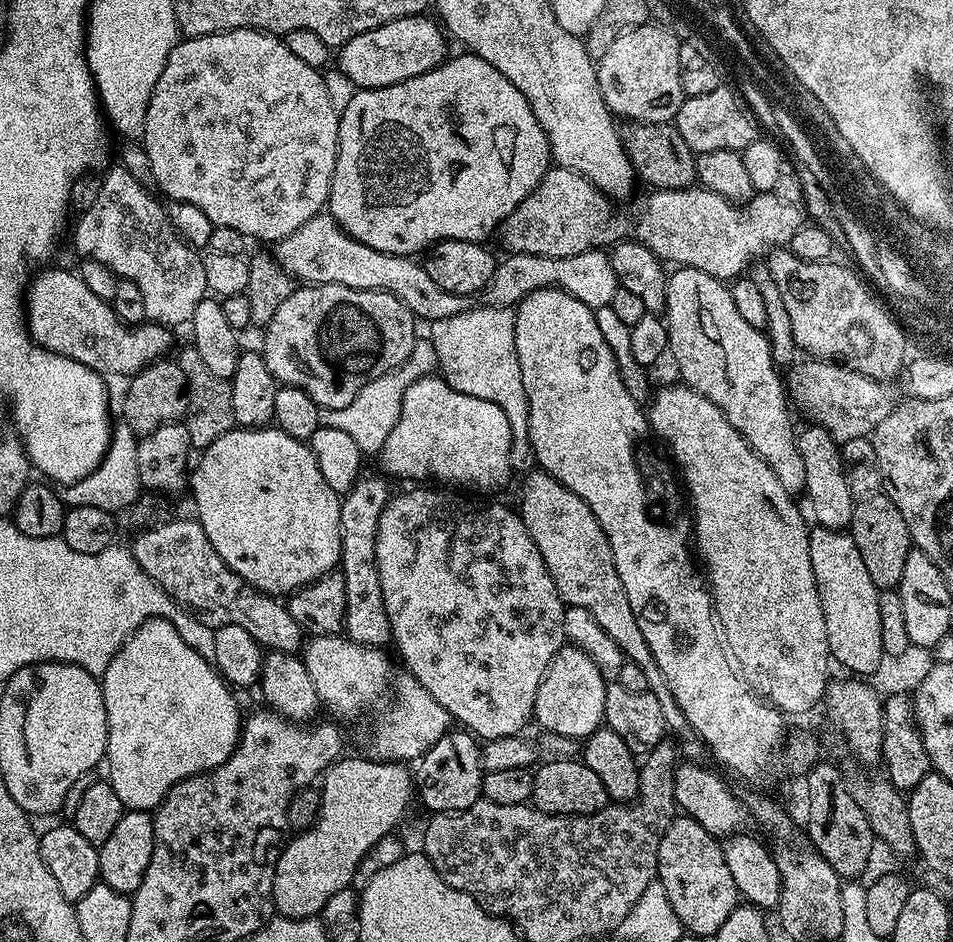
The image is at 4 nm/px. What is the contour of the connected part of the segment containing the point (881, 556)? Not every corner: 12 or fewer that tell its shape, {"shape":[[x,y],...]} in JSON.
{"shape":[[887,494],[857,499],[850,531],[874,586],[895,589],[914,550]]}

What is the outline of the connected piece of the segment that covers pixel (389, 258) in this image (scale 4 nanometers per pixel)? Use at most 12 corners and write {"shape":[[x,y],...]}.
{"shape":[[330,214],[275,241],[301,285],[389,292],[420,322],[462,314],[423,263],[350,238]]}

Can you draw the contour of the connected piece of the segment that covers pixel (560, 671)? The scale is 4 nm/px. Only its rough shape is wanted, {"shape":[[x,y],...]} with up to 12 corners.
{"shape":[[554,654],[535,723],[583,741],[604,724],[607,689],[590,654]]}

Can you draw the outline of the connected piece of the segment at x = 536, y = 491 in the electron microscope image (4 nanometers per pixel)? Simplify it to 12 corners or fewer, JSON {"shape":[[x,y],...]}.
{"shape":[[550,473],[520,520],[565,605],[591,614],[648,691],[670,694],[590,506]]}

